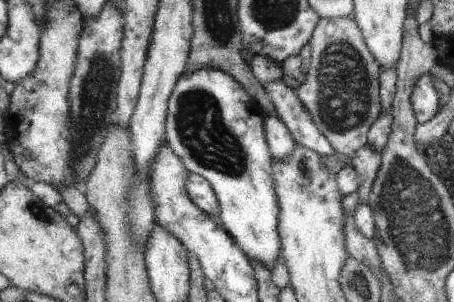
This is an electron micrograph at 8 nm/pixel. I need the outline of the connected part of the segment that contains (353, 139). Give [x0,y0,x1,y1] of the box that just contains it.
[295,17,381,157]

